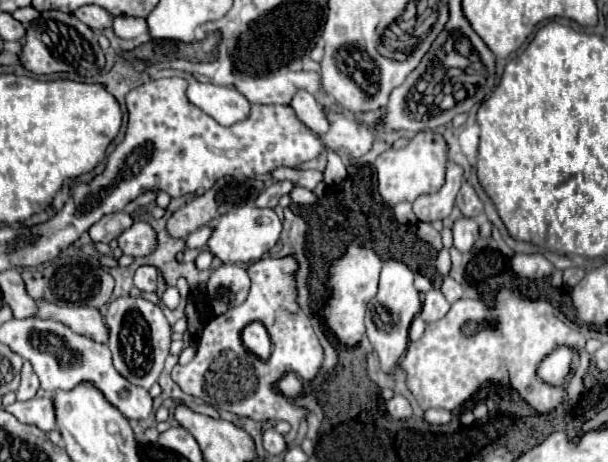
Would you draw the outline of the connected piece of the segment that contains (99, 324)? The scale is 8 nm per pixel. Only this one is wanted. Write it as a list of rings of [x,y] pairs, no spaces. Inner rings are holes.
[[[39,299],[35,317],[59,321],[71,327],[75,333],[99,343],[107,343],[109,339],[109,333],[105,331],[105,321],[101,313],[93,307],[59,307],[47,299]]]

